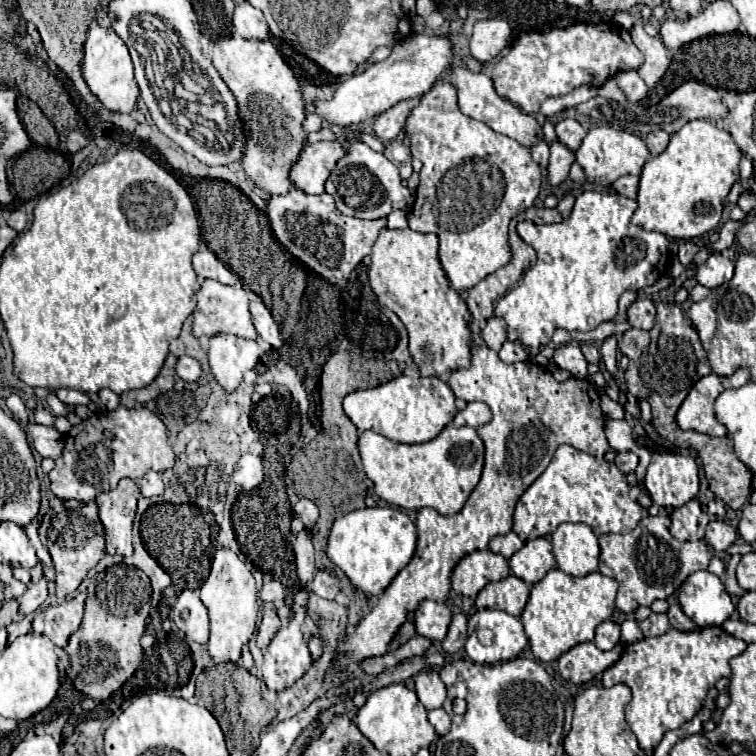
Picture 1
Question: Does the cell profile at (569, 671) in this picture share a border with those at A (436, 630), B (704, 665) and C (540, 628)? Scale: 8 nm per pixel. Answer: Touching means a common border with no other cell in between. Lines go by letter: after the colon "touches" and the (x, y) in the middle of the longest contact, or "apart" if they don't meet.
A: apart
B: touches (615, 661)
C: touches (573, 646)

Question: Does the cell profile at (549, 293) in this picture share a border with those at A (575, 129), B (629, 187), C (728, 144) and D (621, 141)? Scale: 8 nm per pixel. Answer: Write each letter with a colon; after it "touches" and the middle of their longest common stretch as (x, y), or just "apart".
A: apart
B: touches (621, 194)
C: touches (641, 226)
D: touches (600, 188)

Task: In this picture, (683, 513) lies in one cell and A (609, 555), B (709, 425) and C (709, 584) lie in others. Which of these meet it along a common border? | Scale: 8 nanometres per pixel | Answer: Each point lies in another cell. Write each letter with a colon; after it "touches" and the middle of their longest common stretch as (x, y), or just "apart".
A: touches (677, 538)
B: apart
C: apart

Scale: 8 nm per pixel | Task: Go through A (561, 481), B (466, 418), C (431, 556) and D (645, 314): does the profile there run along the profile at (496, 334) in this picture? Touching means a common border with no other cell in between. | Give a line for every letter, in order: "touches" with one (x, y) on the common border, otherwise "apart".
A: apart
B: apart
C: touches (492, 349)
D: apart

